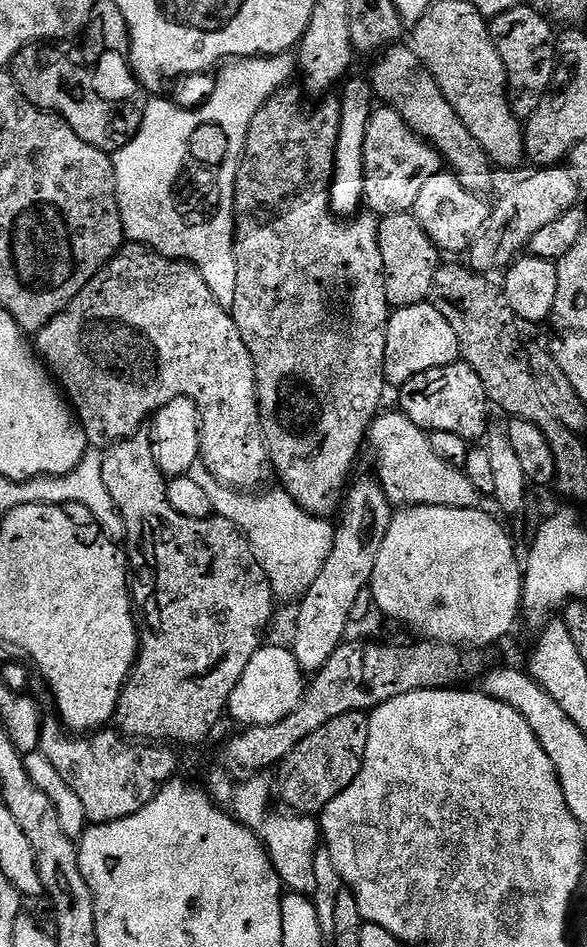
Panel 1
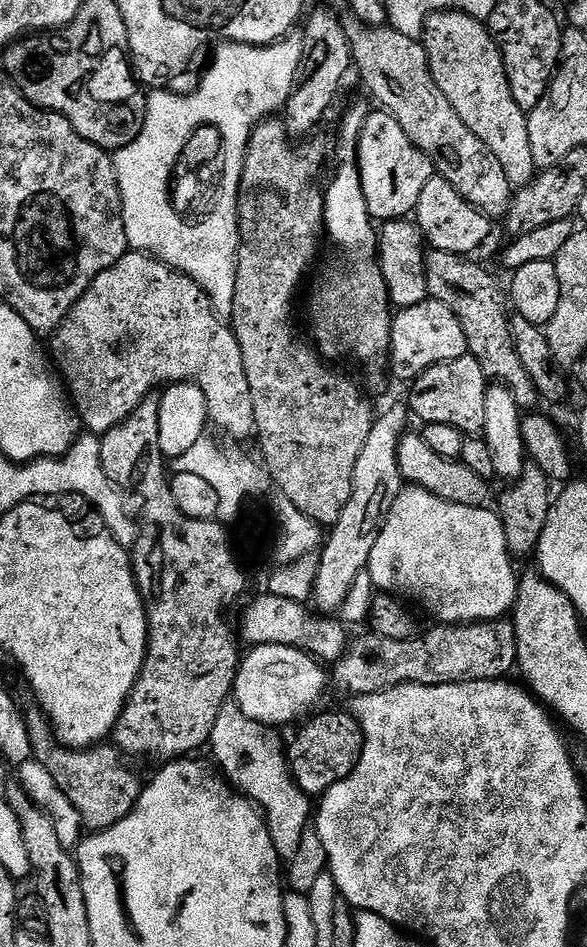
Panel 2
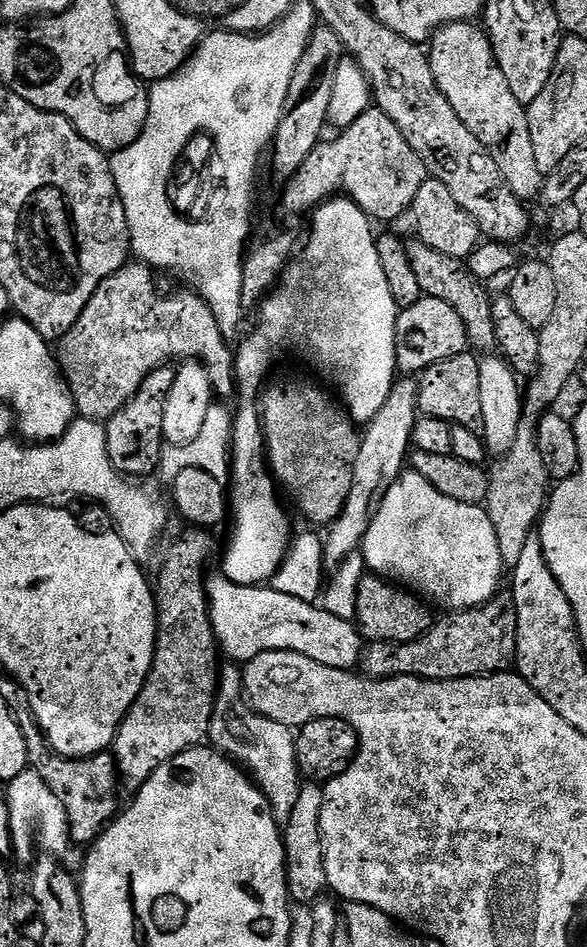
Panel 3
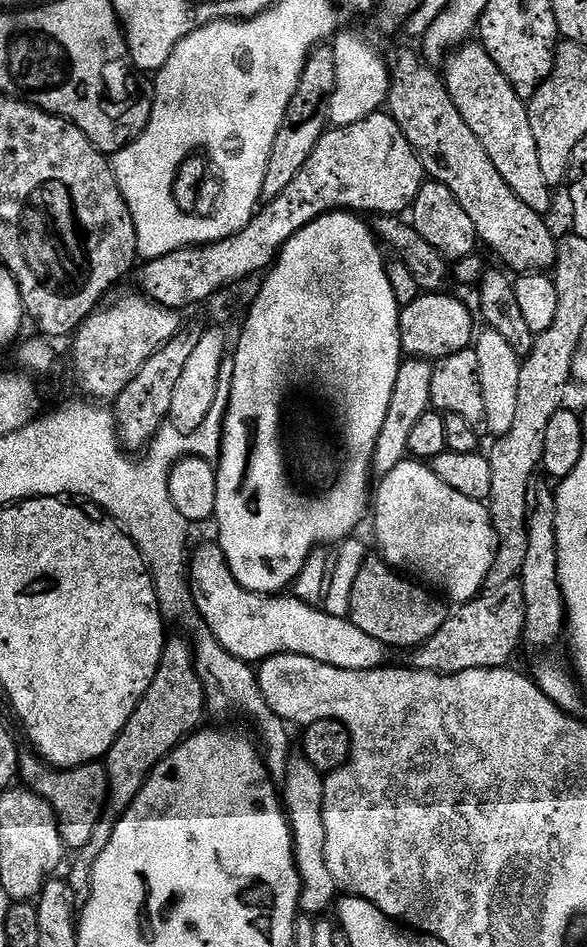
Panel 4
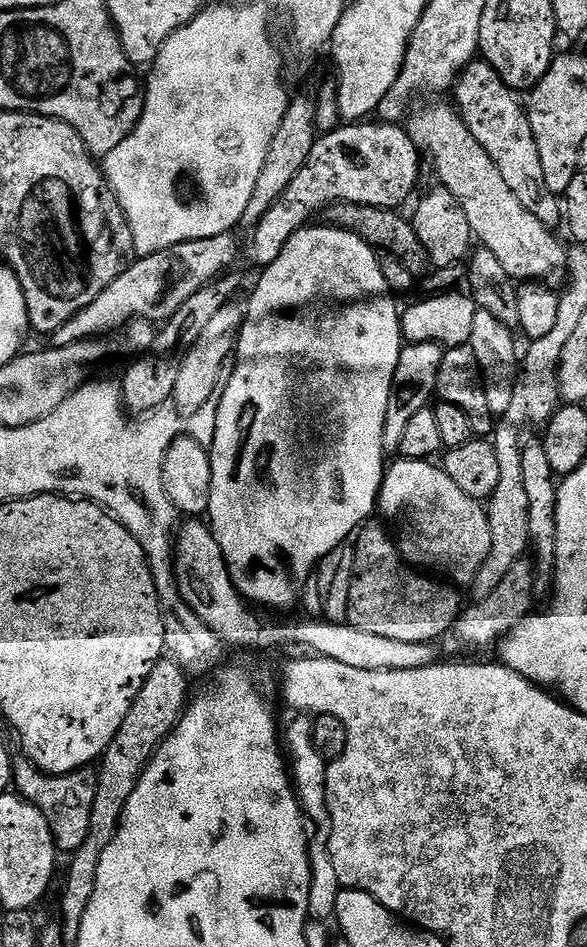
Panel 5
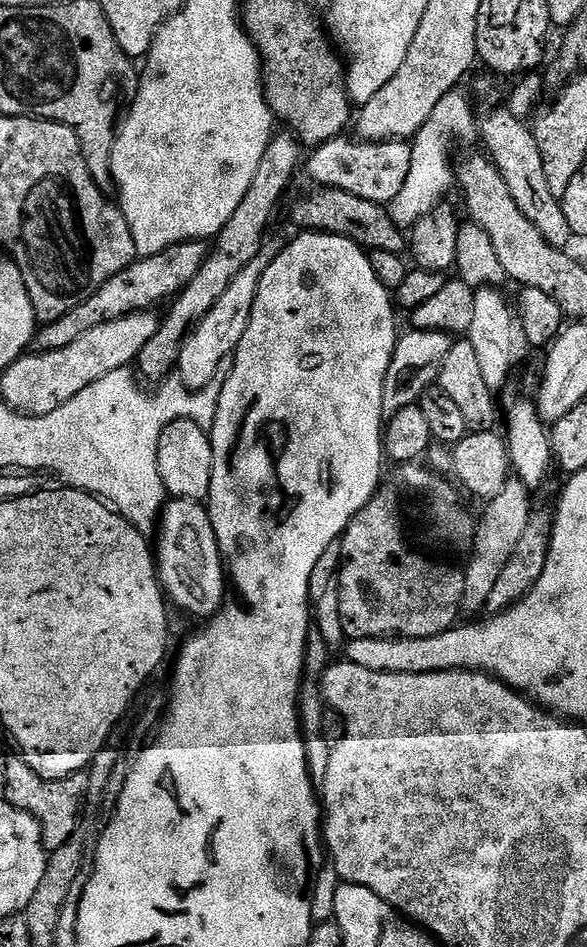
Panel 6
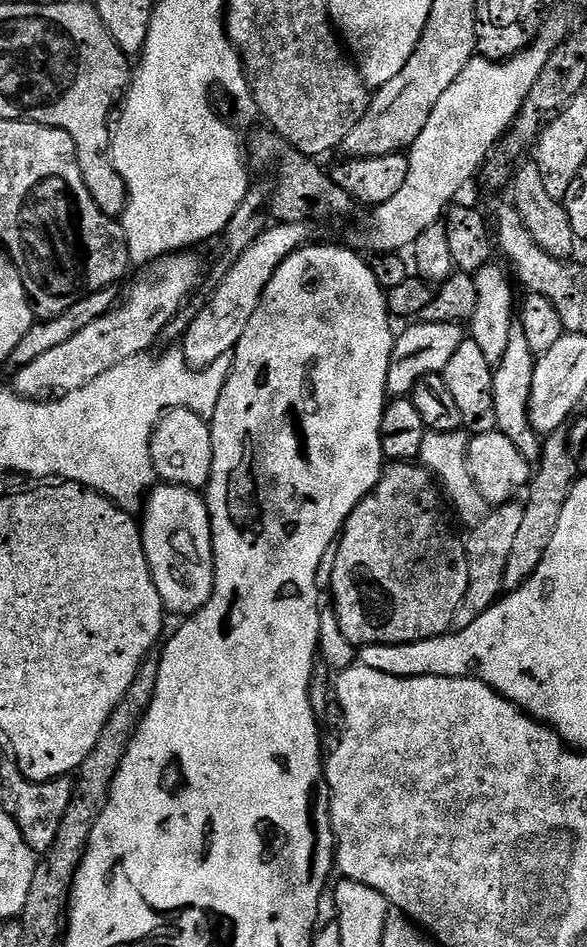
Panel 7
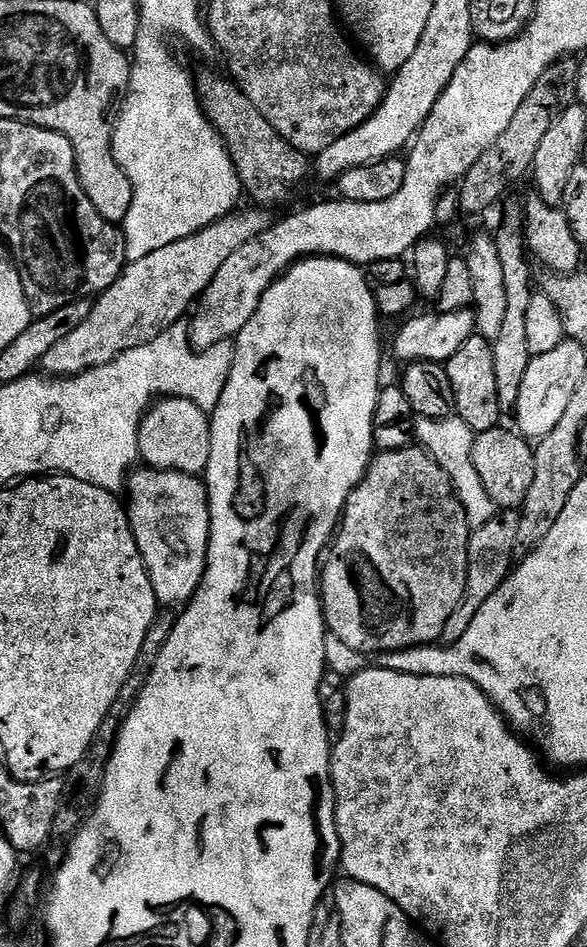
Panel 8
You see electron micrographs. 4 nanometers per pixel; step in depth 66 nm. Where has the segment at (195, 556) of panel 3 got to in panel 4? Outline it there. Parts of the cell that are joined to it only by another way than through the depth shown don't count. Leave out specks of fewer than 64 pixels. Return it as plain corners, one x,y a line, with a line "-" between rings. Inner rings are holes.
183,635
165,639
164,653
160,659
158,670
154,674
154,682
142,694
134,714
130,714
130,722
118,734
114,746
103,761
108,775
108,800
104,803
104,817
94,826
94,834
90,834
90,842
82,846
76,853
76,861
72,869
66,873
68,887
72,890
73,901
77,905
87,904
92,893
92,875
94,866
106,850
106,842
114,834
116,824
130,810
134,798
142,790
142,786
163,760
170,755
186,737
192,735
205,723
206,705
204,687
196,673
196,660
192,656
192,645

